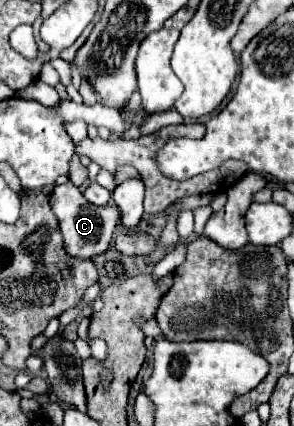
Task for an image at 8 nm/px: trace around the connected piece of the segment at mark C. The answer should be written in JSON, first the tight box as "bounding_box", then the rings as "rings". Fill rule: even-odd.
{"bounding_box":[50,182,120,258],"rings":[[[66,182],[66,184],[52,188],[50,206],[60,222],[60,232],[64,236],[64,248],[70,256],[94,258],[94,256],[108,250],[108,244],[112,242],[112,236],[114,236],[114,228],[120,222],[120,212],[116,206],[98,208],[98,206],[90,204],[72,182]]]}

